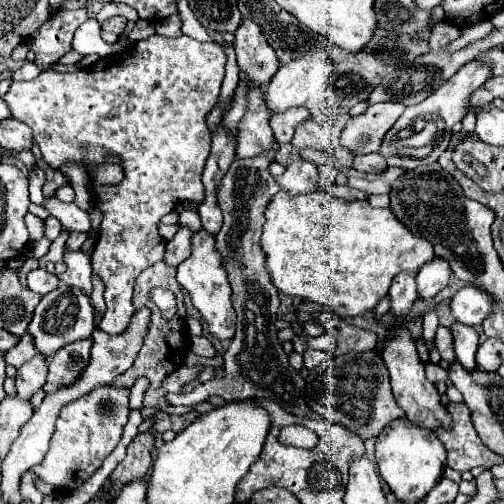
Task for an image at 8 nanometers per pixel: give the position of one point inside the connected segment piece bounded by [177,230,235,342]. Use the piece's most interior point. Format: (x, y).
(202, 275)

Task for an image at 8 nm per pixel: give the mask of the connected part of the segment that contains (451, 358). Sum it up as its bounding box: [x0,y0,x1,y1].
[435,326,455,362]

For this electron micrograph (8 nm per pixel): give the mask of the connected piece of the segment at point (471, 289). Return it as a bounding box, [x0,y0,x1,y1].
[451,284,495,326]

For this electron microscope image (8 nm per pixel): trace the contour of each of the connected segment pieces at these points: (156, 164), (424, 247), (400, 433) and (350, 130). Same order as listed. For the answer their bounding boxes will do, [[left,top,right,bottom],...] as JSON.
[[3,34,227,334],[261,190,435,317],[377,418,445,502],[341,102,405,154]]

